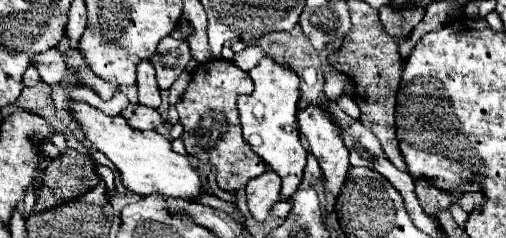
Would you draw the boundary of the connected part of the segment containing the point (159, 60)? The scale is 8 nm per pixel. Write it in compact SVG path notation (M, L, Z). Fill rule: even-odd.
M172 36L162 38L154 56L150 58L156 68L158 86L162 90L168 90L174 84L174 80L184 72L190 58L192 54L190 54L190 46L186 40L176 40Z

